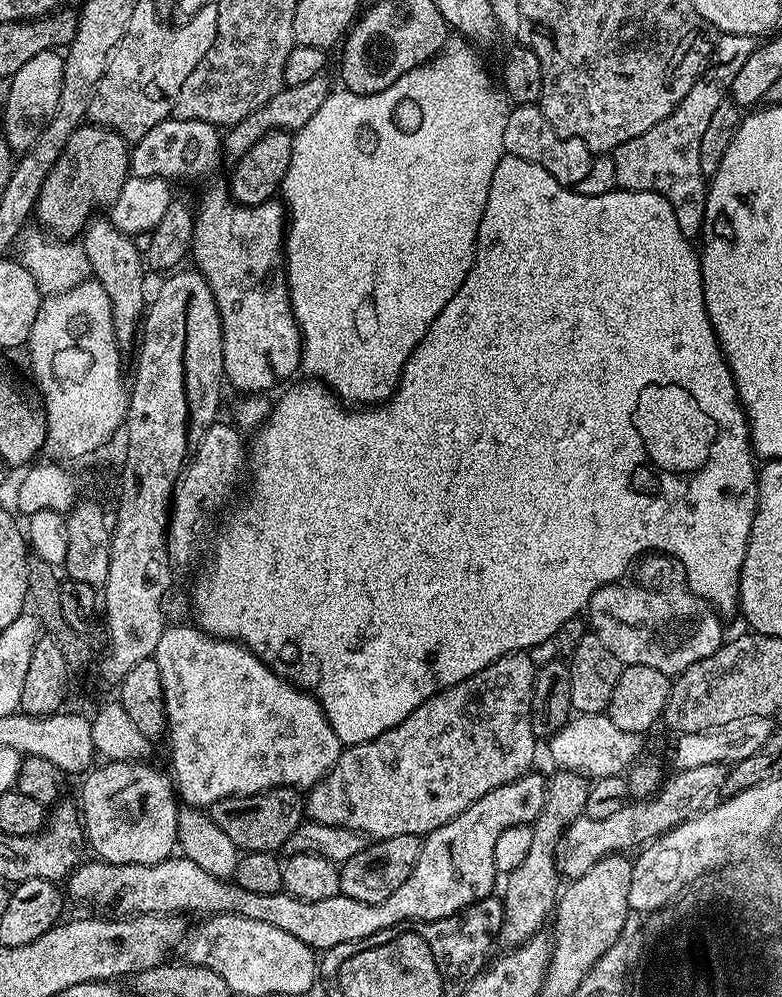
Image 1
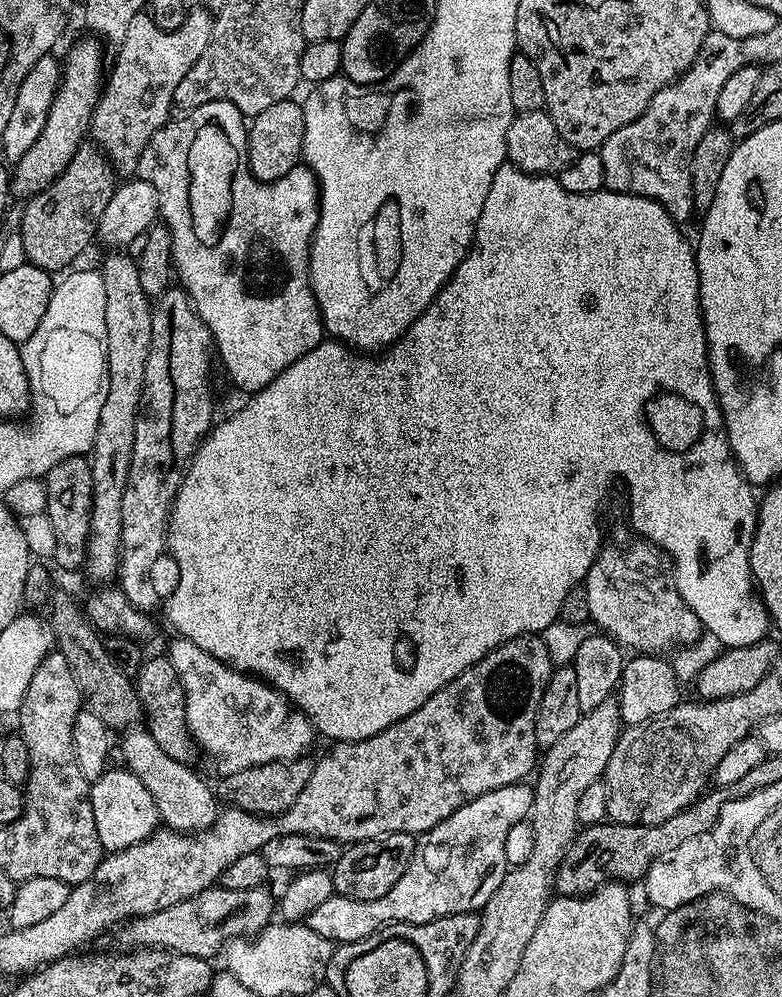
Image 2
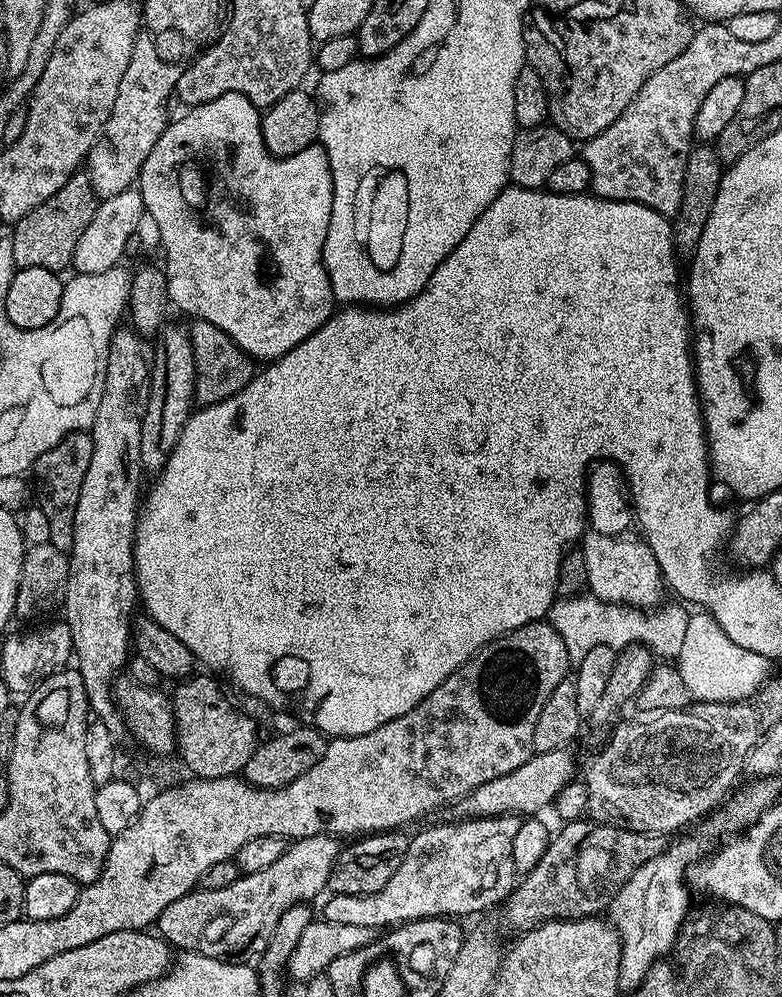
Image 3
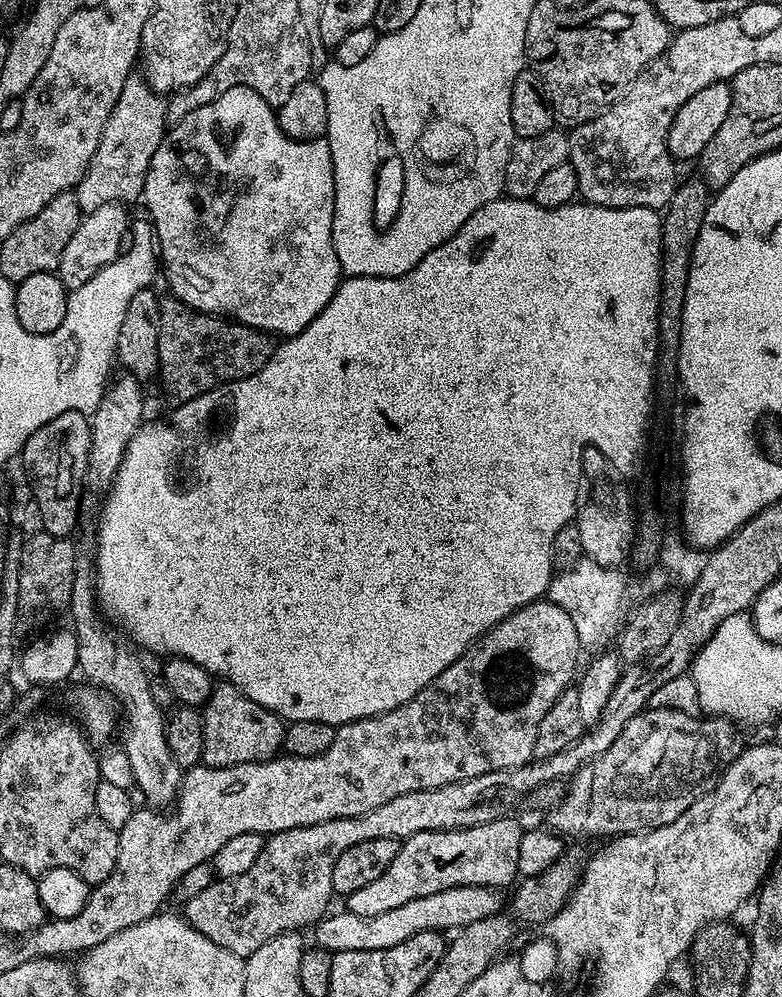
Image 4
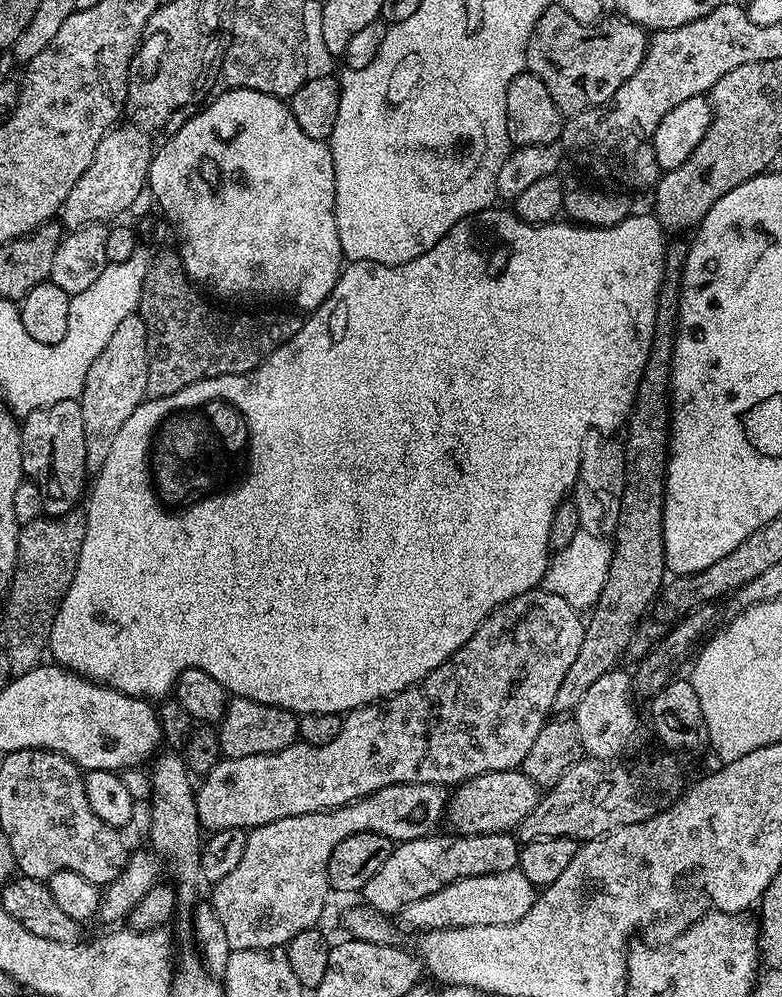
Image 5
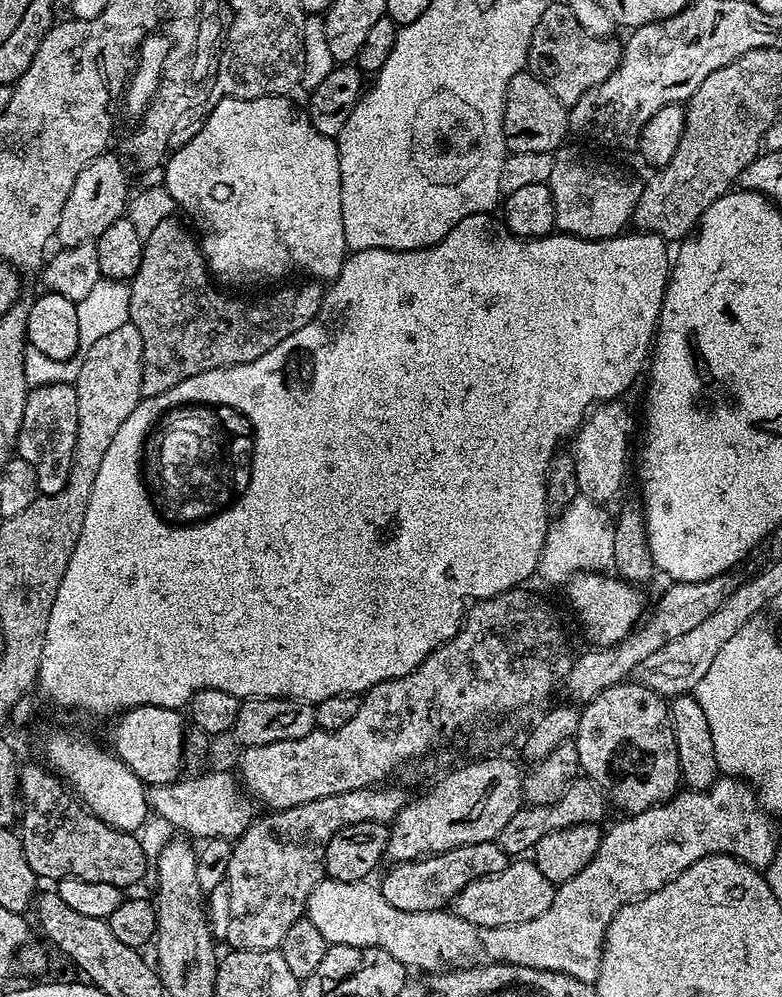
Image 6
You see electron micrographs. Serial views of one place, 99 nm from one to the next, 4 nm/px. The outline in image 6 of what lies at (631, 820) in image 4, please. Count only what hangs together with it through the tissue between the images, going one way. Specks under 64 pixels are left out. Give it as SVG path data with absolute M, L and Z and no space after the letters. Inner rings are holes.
M577 778L564 792L564 796L558 798L558 802L521 806L518 814L514 814L514 818L510 818L510 822L506 822L506 826L503 827L498 837L499 846L510 858L523 857L535 849L539 840L546 838L546 834L554 830L579 824L599 825L600 819L604 816L604 808L606 809L606 801L599 788L587 778Z

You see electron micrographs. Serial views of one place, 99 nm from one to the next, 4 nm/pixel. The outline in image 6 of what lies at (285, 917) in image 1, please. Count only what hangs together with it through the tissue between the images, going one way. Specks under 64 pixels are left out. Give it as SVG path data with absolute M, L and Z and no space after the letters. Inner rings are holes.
M496 840L486 842L474 842L474 846L458 846L454 850L446 850L437 856L425 856L422 860L407 860L401 864L393 863L392 869L384 876L384 881L379 881L380 893L398 910L410 910L411 912L439 912L447 909L455 901L463 888L470 886L470 882L481 880L494 874L502 874L510 863L510 857L501 850Z

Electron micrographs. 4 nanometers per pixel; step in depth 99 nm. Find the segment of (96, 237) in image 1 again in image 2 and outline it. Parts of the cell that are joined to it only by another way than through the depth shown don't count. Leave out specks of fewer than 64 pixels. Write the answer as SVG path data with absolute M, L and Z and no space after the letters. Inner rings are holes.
M123 251L107 253L104 265L98 268L106 286L106 366L108 389L98 418L98 434L90 453L92 465L92 513L88 539L89 572L96 582L108 582L120 570L120 535L122 534L122 494L126 494L126 478L130 474L130 458L134 454L134 426L140 409L142 386L146 374L146 354L152 341L152 309L150 298L142 290L138 266Z

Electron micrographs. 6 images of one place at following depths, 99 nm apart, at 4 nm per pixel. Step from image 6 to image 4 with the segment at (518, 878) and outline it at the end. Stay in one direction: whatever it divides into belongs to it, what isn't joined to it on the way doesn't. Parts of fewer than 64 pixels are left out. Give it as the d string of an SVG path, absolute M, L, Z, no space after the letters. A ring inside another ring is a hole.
M458 886L440 890L438 894L428 894L426 898L414 898L413 901L406 902L406 906L394 906L394 910L386 910L382 914L363 916L347 910L336 914L332 912L315 925L315 943L334 954L346 950L390 950L390 946L398 946L398 942L406 942L406 938L414 938L414 934L448 934L470 926L470 922L490 918L502 907L500 896L501 893L494 888Z

